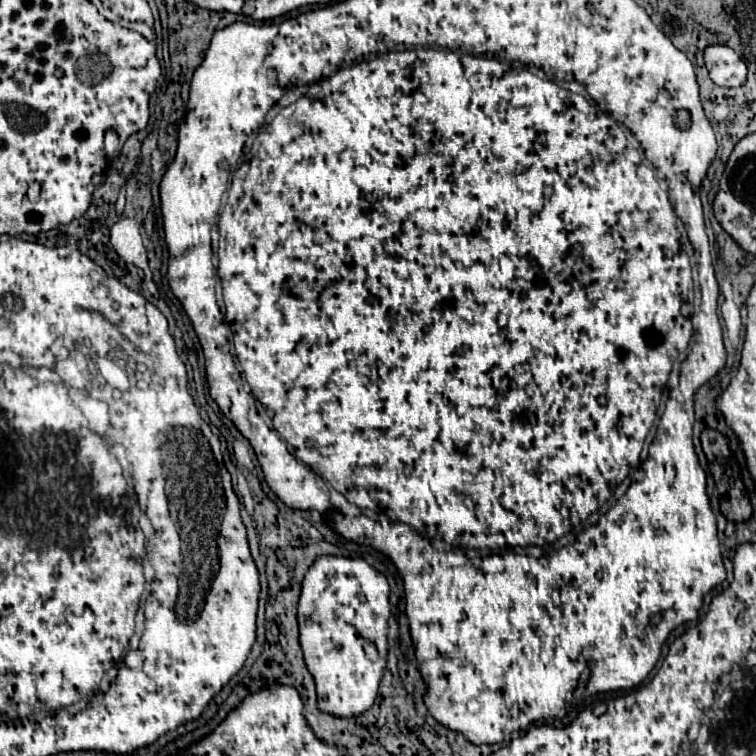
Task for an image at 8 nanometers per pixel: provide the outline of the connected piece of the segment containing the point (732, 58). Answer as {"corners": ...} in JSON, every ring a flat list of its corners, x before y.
{"corners":[[709,45,703,51,705,67,719,87,741,87,747,79,747,65,727,45]]}

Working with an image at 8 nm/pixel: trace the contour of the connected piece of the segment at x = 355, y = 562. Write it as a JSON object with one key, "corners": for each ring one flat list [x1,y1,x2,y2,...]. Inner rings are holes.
{"corners":[[321,555,309,567,299,601,299,627,305,663,315,677,321,711,355,717,373,705,387,665,383,655,387,651,389,615,387,577,365,559],[367,643,373,643,381,657,367,657]]}

